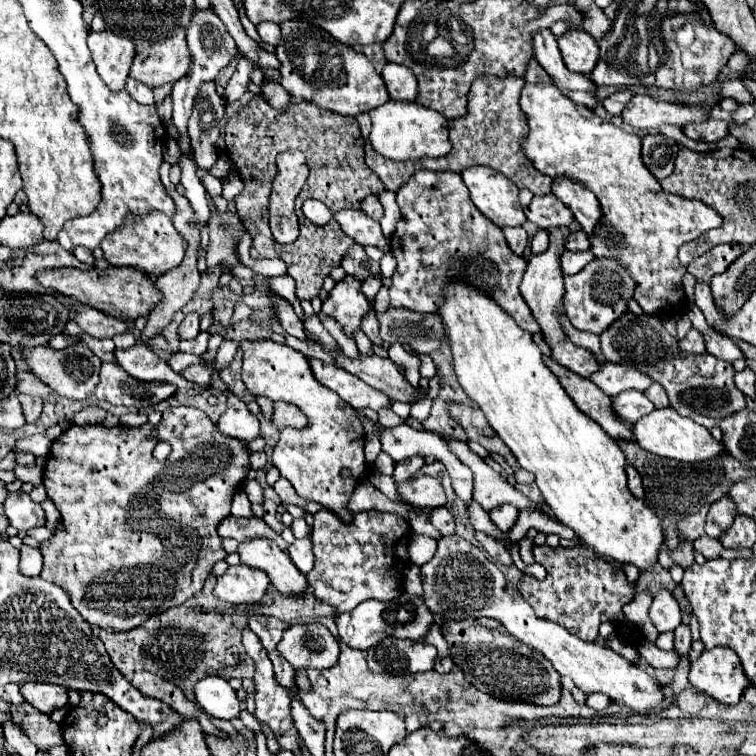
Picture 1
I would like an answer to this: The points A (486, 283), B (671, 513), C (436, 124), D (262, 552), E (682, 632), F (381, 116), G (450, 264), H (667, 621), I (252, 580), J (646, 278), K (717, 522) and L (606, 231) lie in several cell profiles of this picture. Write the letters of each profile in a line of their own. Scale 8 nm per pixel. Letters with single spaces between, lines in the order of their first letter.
A G
B
C F
D
E
H
I
J L
K

